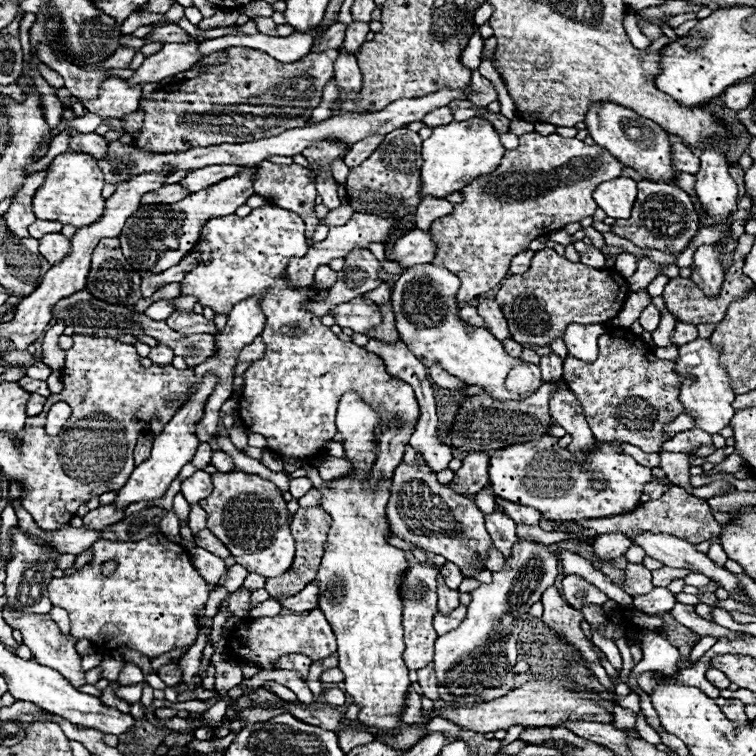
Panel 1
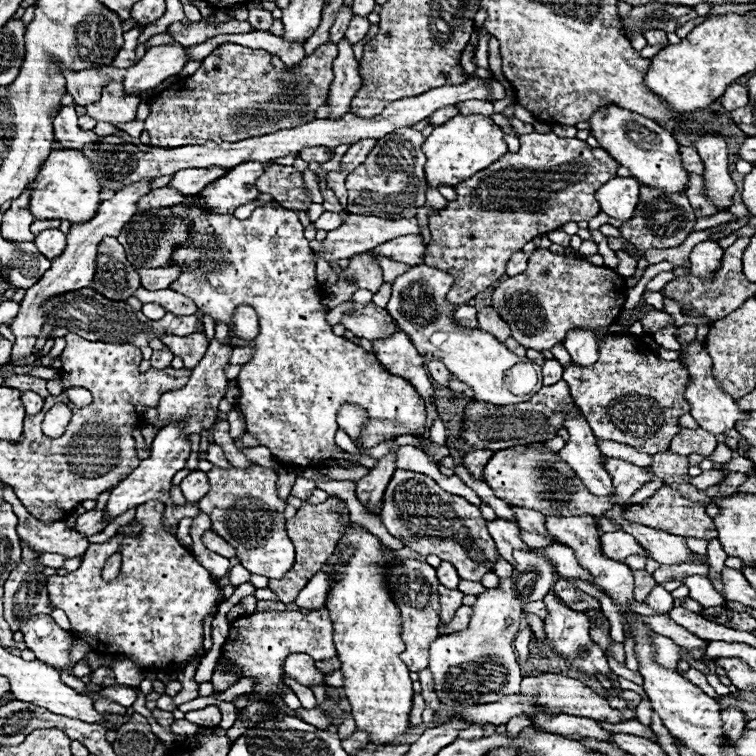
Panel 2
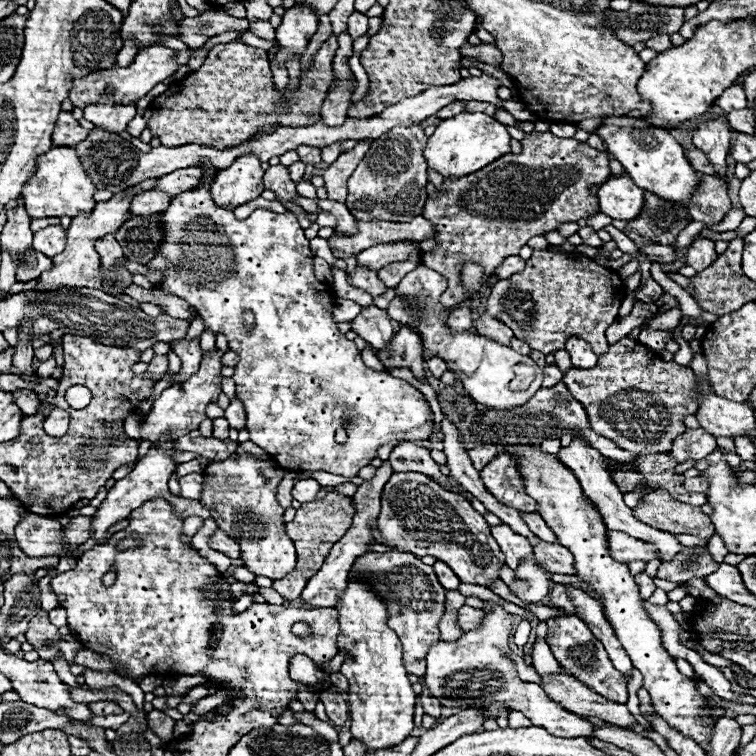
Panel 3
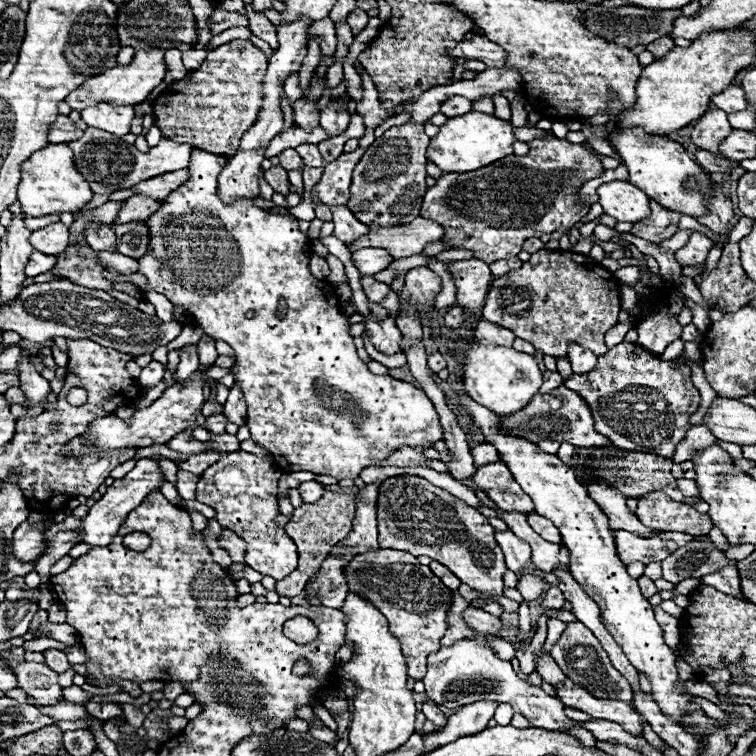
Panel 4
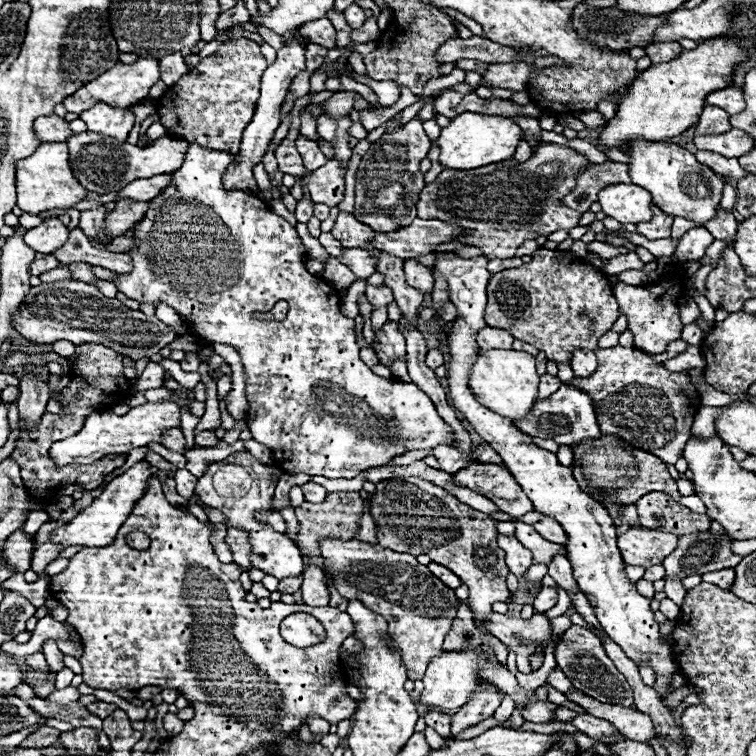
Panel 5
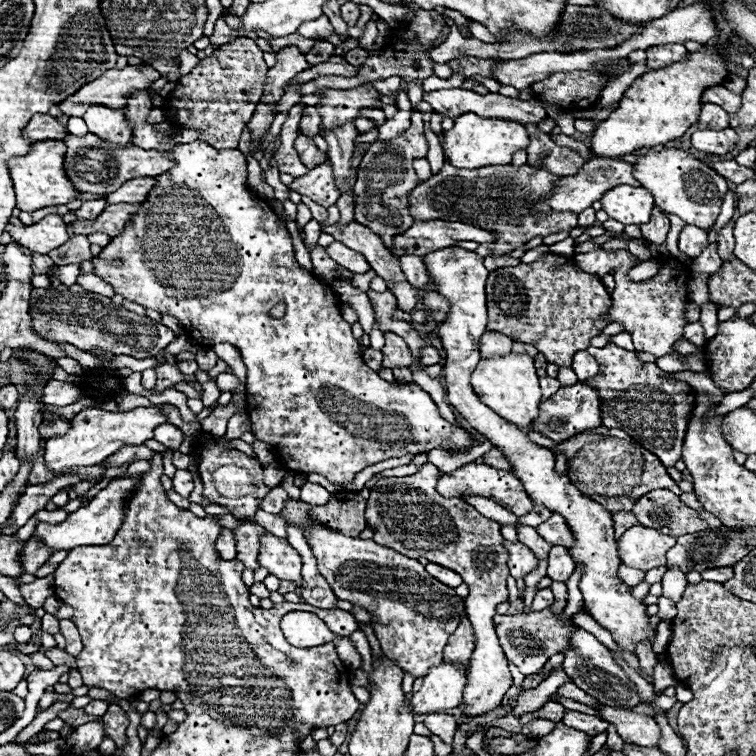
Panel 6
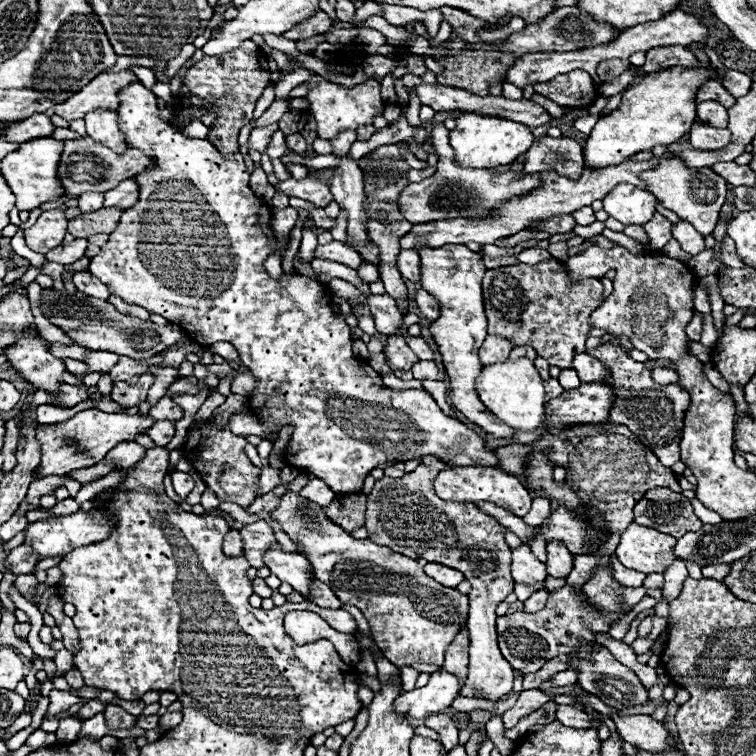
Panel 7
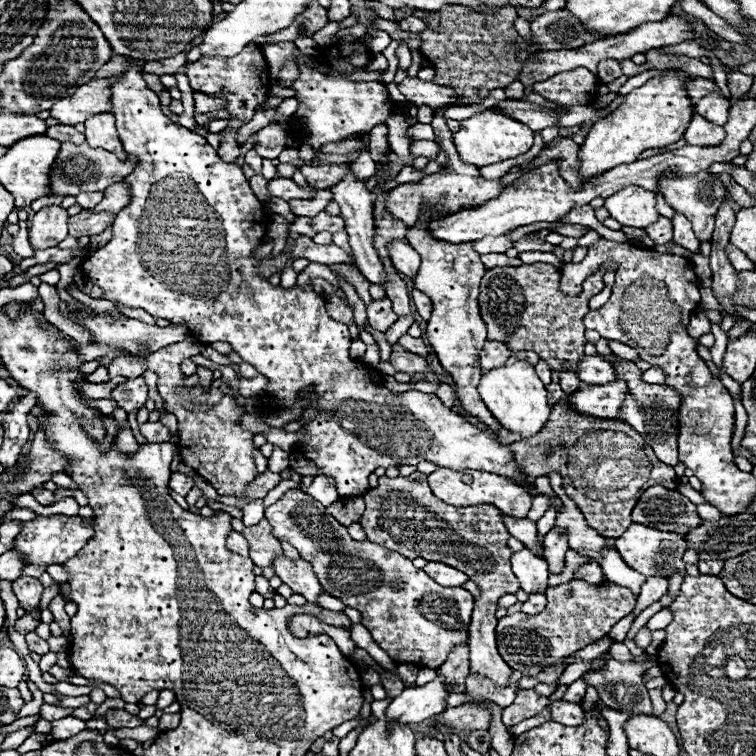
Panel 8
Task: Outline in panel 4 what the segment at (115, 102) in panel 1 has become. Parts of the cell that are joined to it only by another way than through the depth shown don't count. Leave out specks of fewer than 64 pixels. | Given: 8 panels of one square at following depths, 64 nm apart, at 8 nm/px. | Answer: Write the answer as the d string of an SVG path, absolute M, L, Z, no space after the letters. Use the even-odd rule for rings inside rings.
M96 104L94 108L86 108L80 114L88 126L100 128L118 138L130 132L130 122L134 120L134 108L114 108L112 104Z

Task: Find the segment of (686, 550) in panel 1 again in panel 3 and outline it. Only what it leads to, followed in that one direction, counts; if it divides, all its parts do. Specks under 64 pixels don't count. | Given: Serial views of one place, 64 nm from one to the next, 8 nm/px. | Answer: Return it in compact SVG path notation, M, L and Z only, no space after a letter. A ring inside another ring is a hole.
M574 438L572 444L570 444L566 450L560 450L560 452L558 452L558 458L560 458L562 464L566 464L566 466L576 474L576 478L580 480L580 484L582 484L582 488L584 488L584 494L596 504L598 512L600 512L602 518L606 520L608 530L622 530L622 532L628 532L630 536L634 536L634 538L638 538L638 540L650 540L652 544L658 544L658 548L660 548L660 554L658 554L660 560L670 560L670 556L674 556L674 554L678 554L678 552L682 550L682 546L680 546L680 542L674 538L674 534L656 530L656 528L652 528L652 526L648 526L648 524L642 524L640 520L634 518L632 508L628 508L628 506L624 504L624 500L622 500L624 494L618 490L618 486L612 482L612 478L610 478L608 472L606 472L606 458L604 458L596 448L590 448L588 444L582 444L582 440Z

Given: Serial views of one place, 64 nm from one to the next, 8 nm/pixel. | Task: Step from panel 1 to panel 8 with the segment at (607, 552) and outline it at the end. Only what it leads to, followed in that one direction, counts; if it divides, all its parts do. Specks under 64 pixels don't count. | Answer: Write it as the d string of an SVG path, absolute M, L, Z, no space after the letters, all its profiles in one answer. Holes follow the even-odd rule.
M632 522L630 528L620 538L616 538L616 550L626 560L626 564L630 564L630 568L642 572L644 576L668 578L670 574L682 572L686 568L686 564L682 562L686 542L684 542L684 536L676 532L662 532L662 530Z

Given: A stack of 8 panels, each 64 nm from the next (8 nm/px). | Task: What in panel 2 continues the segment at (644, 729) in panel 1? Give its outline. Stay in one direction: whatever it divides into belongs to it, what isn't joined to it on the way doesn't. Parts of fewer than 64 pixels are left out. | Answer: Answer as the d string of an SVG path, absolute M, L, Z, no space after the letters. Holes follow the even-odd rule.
M647 696L641 697L641 702L636 708L636 718L643 725L650 725L653 710Z

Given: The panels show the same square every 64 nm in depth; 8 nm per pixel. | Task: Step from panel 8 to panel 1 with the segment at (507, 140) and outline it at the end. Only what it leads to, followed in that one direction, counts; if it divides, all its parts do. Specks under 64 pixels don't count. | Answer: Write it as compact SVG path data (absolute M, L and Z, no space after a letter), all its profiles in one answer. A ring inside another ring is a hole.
M470 118L470 120L464 120L464 122L454 120L446 126L432 128L432 136L428 140L424 140L424 144L422 144L422 158L424 158L424 164L422 164L422 196L430 194L430 196L444 198L450 192L460 192L466 184L470 184L470 180L492 172L498 166L498 162L502 160L504 152L506 152L506 148L500 144L500 134L484 118Z

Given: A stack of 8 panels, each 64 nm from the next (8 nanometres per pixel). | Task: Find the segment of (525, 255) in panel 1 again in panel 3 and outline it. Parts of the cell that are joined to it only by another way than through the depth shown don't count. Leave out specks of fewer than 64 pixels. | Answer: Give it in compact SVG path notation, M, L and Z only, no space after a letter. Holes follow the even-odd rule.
M508 256L498 268L496 268L496 276L498 278L506 278L506 276L512 276L514 272L520 272L524 268L524 260L520 256Z

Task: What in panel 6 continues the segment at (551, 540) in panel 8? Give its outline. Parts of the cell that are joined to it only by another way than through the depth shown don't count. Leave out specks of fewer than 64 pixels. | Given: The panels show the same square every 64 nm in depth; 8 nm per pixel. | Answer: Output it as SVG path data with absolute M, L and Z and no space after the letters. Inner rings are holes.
M552 546L550 554L548 554L548 576L552 580L560 580L566 582L570 578L570 574L574 572L576 562L572 560L572 556L568 554L568 550L564 546Z

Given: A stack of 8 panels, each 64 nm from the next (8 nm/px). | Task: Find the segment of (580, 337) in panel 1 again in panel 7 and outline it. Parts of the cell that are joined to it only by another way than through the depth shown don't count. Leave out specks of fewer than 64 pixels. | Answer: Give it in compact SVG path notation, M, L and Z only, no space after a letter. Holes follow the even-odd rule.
M590 354L574 356L574 370L582 382L602 382L608 378L608 368Z

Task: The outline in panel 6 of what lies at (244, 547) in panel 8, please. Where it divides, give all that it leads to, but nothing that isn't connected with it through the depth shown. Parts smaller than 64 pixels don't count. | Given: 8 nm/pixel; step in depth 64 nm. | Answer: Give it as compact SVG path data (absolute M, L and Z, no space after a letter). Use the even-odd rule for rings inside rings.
M224 528L224 532L222 532L222 536L220 536L220 540L218 540L216 548L218 548L218 552L220 552L220 556L222 556L224 560L232 560L232 558L236 558L234 532L232 532L232 530L228 530L228 528Z

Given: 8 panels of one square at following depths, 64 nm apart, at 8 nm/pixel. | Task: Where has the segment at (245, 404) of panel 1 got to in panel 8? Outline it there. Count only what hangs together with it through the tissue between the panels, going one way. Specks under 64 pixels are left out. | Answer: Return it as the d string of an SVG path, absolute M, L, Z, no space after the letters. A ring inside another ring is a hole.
M128 66L124 72L116 74L116 78L118 78L118 80L110 86L110 90L112 90L112 110L110 110L110 112L116 116L116 128L118 128L118 134L120 134L120 140L122 140L122 146L124 146L126 156L134 156L138 162L136 162L136 166L134 166L134 172L128 174L128 176L124 178L124 184L128 184L128 188L130 188L132 200L130 200L130 204L128 204L126 208L122 208L122 212L116 214L116 220L114 220L114 224L112 224L112 240L110 240L106 246L102 246L102 248L98 248L96 252L92 252L92 254L90 254L88 258L84 258L84 262L82 262L82 274L84 274L92 284L96 284L98 288L102 288L102 294L104 294L102 298L106 298L106 300L110 300L110 302L114 302L114 304L120 304L120 306L142 308L142 310L146 310L148 314L152 314L154 318L164 318L164 320L170 320L172 324L190 324L190 334L192 334L198 342L206 342L206 344L212 344L212 342L228 342L228 344L240 354L240 358L242 358L244 362L252 364L262 376L266 376L266 378L270 380L270 382L268 382L266 394L260 396L260 404L264 404L264 406L262 406L264 412L278 412L278 410L292 408L292 404L294 404L296 400L302 400L302 402L304 402L304 408L306 408L308 404L318 406L318 408L320 408L320 414L318 414L318 418L314 418L312 422L308 422L308 424L304 426L304 428L308 428L308 430L306 430L306 436L296 444L296 450L302 452L302 456L304 456L306 460L316 462L318 474L334 476L336 488L338 488L338 494L340 494L340 496L360 496L360 494L366 494L366 490L368 490L368 476L370 476L376 468L380 468L380 466L382 466L382 468L388 468L388 466L402 466L402 464L414 464L414 466L416 466L416 464L422 462L422 460L428 460L428 462L436 464L438 468L450 468L450 470L456 470L456 472L462 472L462 470L468 470L468 468L470 468L470 470L494 472L494 474L498 474L498 476L506 476L506 478L514 480L516 484L520 484L522 488L526 488L532 496L540 496L538 488L536 488L532 482L528 482L528 474L522 472L522 470L518 468L518 464L516 464L516 460L514 460L514 456L512 456L512 452L510 452L510 446L508 446L508 444L500 444L500 442L498 442L498 434L496 434L494 430L490 430L490 428L478 428L478 426L470 424L464 416L460 416L460 414L452 412L450 408L446 408L446 406L438 400L438 396L434 396L434 394L424 394L424 392L418 392L418 390L408 390L408 392L402 392L402 394L392 394L390 390L384 388L384 380L380 378L380 374L378 374L376 370L364 368L364 366L360 366L360 362L350 360L348 350L350 350L352 338L350 338L350 334L348 334L348 326L342 324L342 322L336 322L336 320L332 320L332 318L328 316L326 306L324 306L324 304L326 304L326 298L318 296L318 294L312 290L312 286L304 286L304 288L294 286L294 288L290 288L290 290L282 290L280 286L274 288L274 286L270 286L270 282L262 280L262 278L256 274L258 260L250 258L250 252L264 240L268 220L266 220L266 214L262 212L260 202L256 200L254 192L250 190L248 180L246 180L242 168L238 168L236 162L230 162L230 164L228 164L228 162L220 160L220 156L216 154L216 150L214 150L202 136L198 136L196 132L192 132L192 130L188 130L188 128L184 128L184 126L174 124L174 122L160 110L160 100L158 100L156 92L152 92L152 90L146 86L146 82L144 82L142 74L140 74L140 68L138 68L138 66ZM306 386L316 386L314 392L320 394L322 398L310 402L310 400L306 400L306 396L300 396L300 392L302 392ZM386 404L400 404L400 406L408 408L408 412L382 412L382 410L386 408Z

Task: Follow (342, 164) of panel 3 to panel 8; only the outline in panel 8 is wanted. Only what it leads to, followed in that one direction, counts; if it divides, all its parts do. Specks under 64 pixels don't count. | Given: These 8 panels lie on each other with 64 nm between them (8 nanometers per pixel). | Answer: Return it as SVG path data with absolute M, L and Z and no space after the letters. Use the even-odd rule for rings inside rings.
M272 178L268 182L268 194L272 198L282 198L282 200L294 200L294 198L302 198L302 200L308 200L308 198L314 198L316 194L316 188L314 186L306 186L306 188L300 188L294 184L292 178Z

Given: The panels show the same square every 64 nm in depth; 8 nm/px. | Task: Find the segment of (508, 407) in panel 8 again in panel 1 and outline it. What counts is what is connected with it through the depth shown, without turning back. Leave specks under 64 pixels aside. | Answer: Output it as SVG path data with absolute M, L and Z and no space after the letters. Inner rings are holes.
M416 264L412 268L406 268L398 276L390 300L392 312L396 314L396 328L400 338L406 340L406 344L412 348L418 360L422 360L422 364L442 364L442 368L446 368L446 372L450 372L458 380L472 386L482 386L484 394L490 398L504 402L529 397L542 384L539 366L522 363L520 358L508 356L502 342L498 342L486 328L462 324L458 316L460 306L454 300L458 284L458 276L434 264Z

